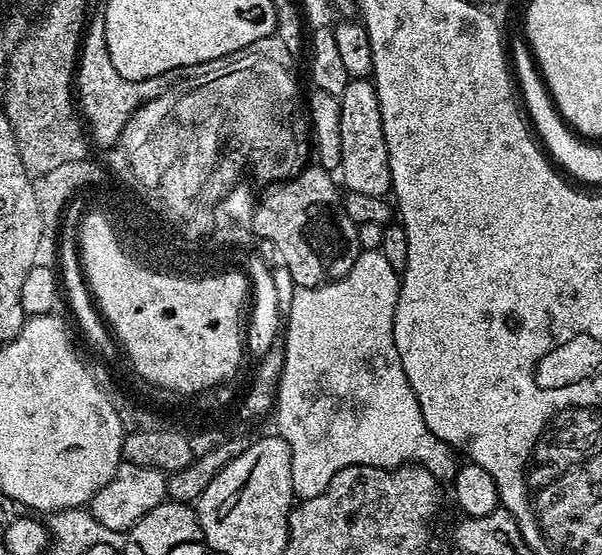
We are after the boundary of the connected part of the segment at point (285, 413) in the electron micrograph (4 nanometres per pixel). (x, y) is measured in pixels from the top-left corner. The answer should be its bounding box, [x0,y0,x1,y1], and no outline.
[273,250,461,501]

